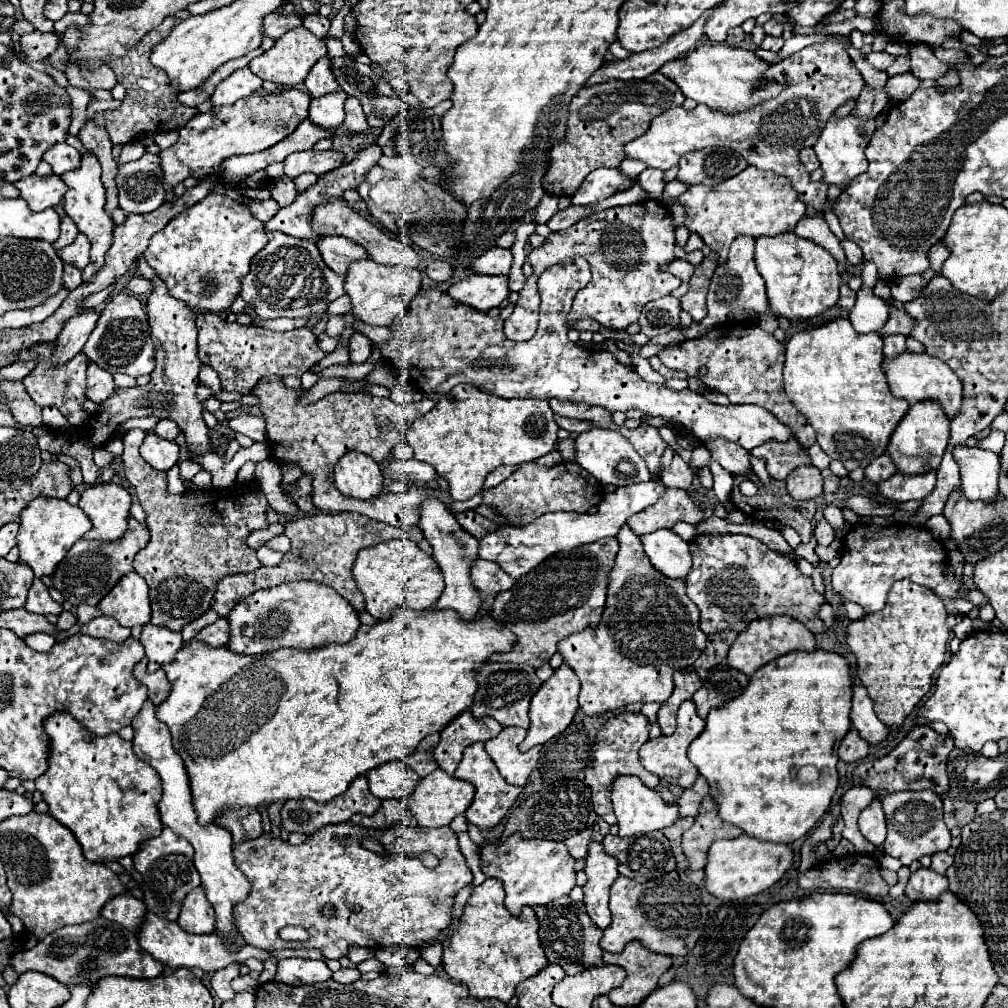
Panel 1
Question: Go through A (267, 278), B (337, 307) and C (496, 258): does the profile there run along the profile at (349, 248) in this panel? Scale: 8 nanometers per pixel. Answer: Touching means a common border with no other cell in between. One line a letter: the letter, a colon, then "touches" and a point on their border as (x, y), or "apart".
A: touches (326, 264)
B: apart
C: apart

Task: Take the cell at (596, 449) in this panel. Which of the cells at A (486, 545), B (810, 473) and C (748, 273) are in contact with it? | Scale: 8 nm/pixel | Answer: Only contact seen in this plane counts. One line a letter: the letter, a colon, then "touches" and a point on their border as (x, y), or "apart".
A: touches (633, 484)
B: apart
C: apart

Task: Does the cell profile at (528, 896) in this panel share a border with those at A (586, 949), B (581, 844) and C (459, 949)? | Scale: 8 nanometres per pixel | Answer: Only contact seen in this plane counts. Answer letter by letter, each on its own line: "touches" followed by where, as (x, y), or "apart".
A: touches (551, 901)
B: touches (569, 851)
C: touches (504, 899)

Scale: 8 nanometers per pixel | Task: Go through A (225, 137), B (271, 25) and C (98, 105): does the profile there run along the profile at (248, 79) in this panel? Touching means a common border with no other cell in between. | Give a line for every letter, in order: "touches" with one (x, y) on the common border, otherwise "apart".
A: touches (239, 99)
B: apart
C: apart

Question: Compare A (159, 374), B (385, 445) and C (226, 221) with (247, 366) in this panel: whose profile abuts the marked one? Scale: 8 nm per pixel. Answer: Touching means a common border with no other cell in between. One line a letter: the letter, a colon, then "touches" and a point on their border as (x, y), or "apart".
A: touches (196, 341)
B: touches (264, 376)
C: touches (209, 312)

